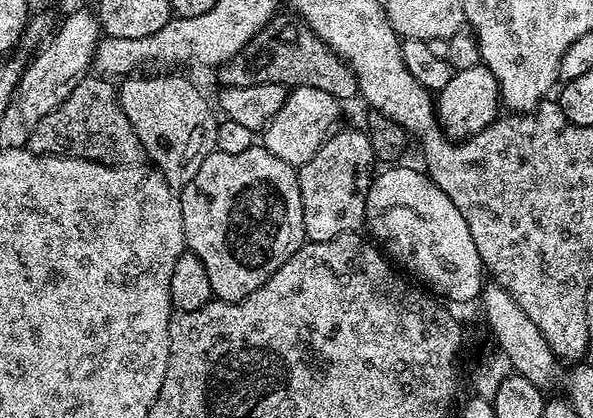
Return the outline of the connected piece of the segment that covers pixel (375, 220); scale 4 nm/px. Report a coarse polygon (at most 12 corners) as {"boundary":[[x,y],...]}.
{"boundary":[[382,168],[367,229],[430,294],[476,302],[467,219],[420,168]]}

